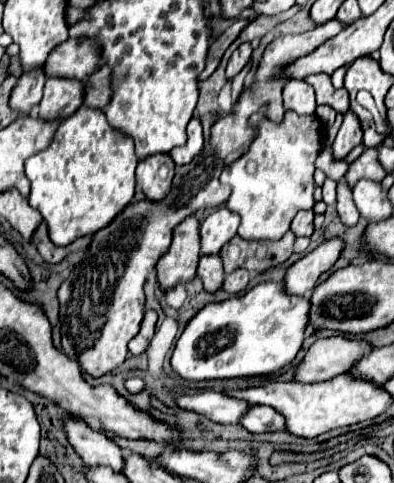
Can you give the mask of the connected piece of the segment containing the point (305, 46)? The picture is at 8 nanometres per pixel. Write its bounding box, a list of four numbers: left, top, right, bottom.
[58,19,344,377]

